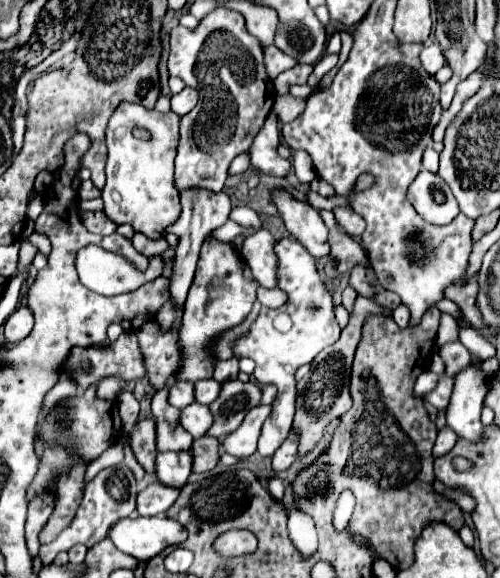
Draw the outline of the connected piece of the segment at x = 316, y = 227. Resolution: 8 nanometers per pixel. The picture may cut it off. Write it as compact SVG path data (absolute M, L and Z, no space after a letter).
M275 188L271 192L271 198L273 198L273 204L277 206L289 234L297 242L301 242L311 252L311 256L315 256L315 258L327 256L329 254L327 226L323 224L319 210L297 200L285 188Z

